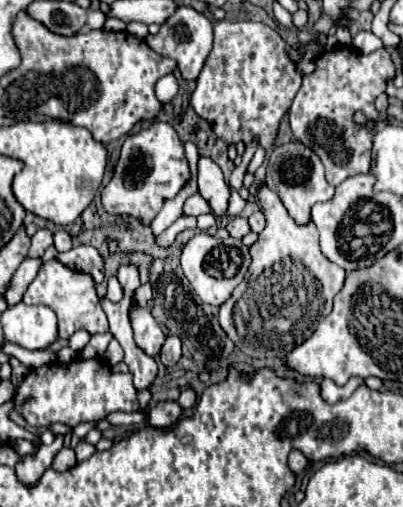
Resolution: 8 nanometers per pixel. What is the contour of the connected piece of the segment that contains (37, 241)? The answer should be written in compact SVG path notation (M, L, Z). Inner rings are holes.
M39 228L37 234L31 238L31 248L29 248L29 258L39 258L43 252L53 244L53 234L49 228Z

